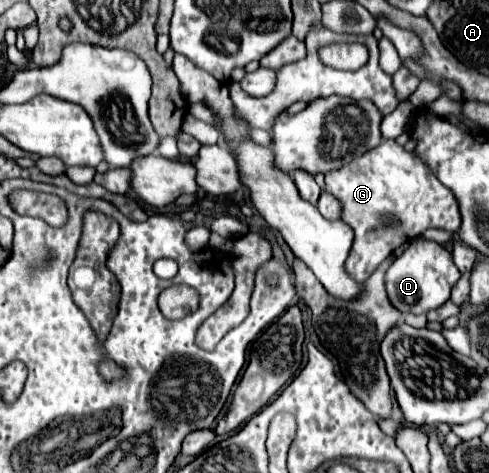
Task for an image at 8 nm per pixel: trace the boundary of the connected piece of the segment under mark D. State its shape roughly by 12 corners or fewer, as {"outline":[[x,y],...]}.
{"outline":[[410,242],[386,272],[402,314],[450,298],[460,272],[438,242]]}

